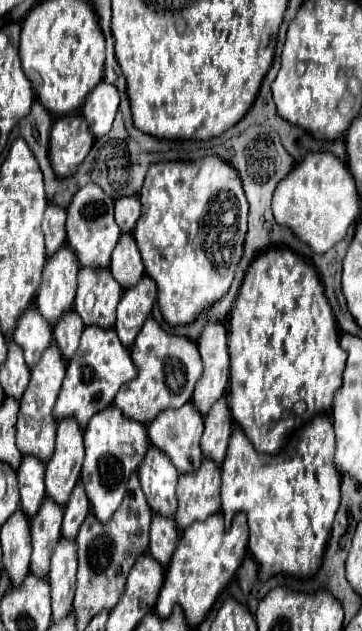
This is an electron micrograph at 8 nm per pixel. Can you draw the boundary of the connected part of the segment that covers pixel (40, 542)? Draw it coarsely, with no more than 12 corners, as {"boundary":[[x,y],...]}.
{"boundary":[[44,500],[30,520],[30,572],[48,578],[64,508]]}

